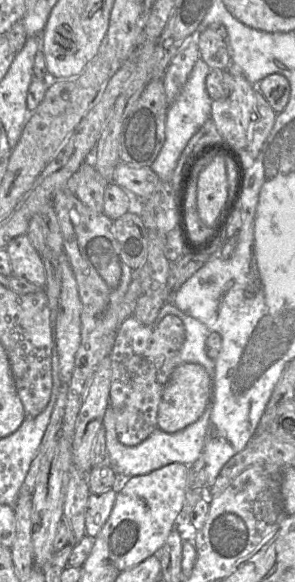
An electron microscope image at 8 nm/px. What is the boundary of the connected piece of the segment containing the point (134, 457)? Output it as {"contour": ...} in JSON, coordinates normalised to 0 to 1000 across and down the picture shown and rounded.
{"contour":[[[722,667],[715,668],[715,687],[708,689],[692,710],[675,716],[671,722],[641,729],[624,737],[590,744],[563,744],[532,734],[532,737],[525,737],[492,756],[471,763],[431,766],[414,763],[400,754],[390,735],[390,716],[383,704],[373,699],[369,686],[369,698],[359,703],[349,718],[349,734],[356,735],[359,742],[359,790],[400,814],[400,832],[410,830],[407,821],[488,816],[580,796],[607,794],[637,801],[658,796],[685,784],[695,747],[719,699]]]}

